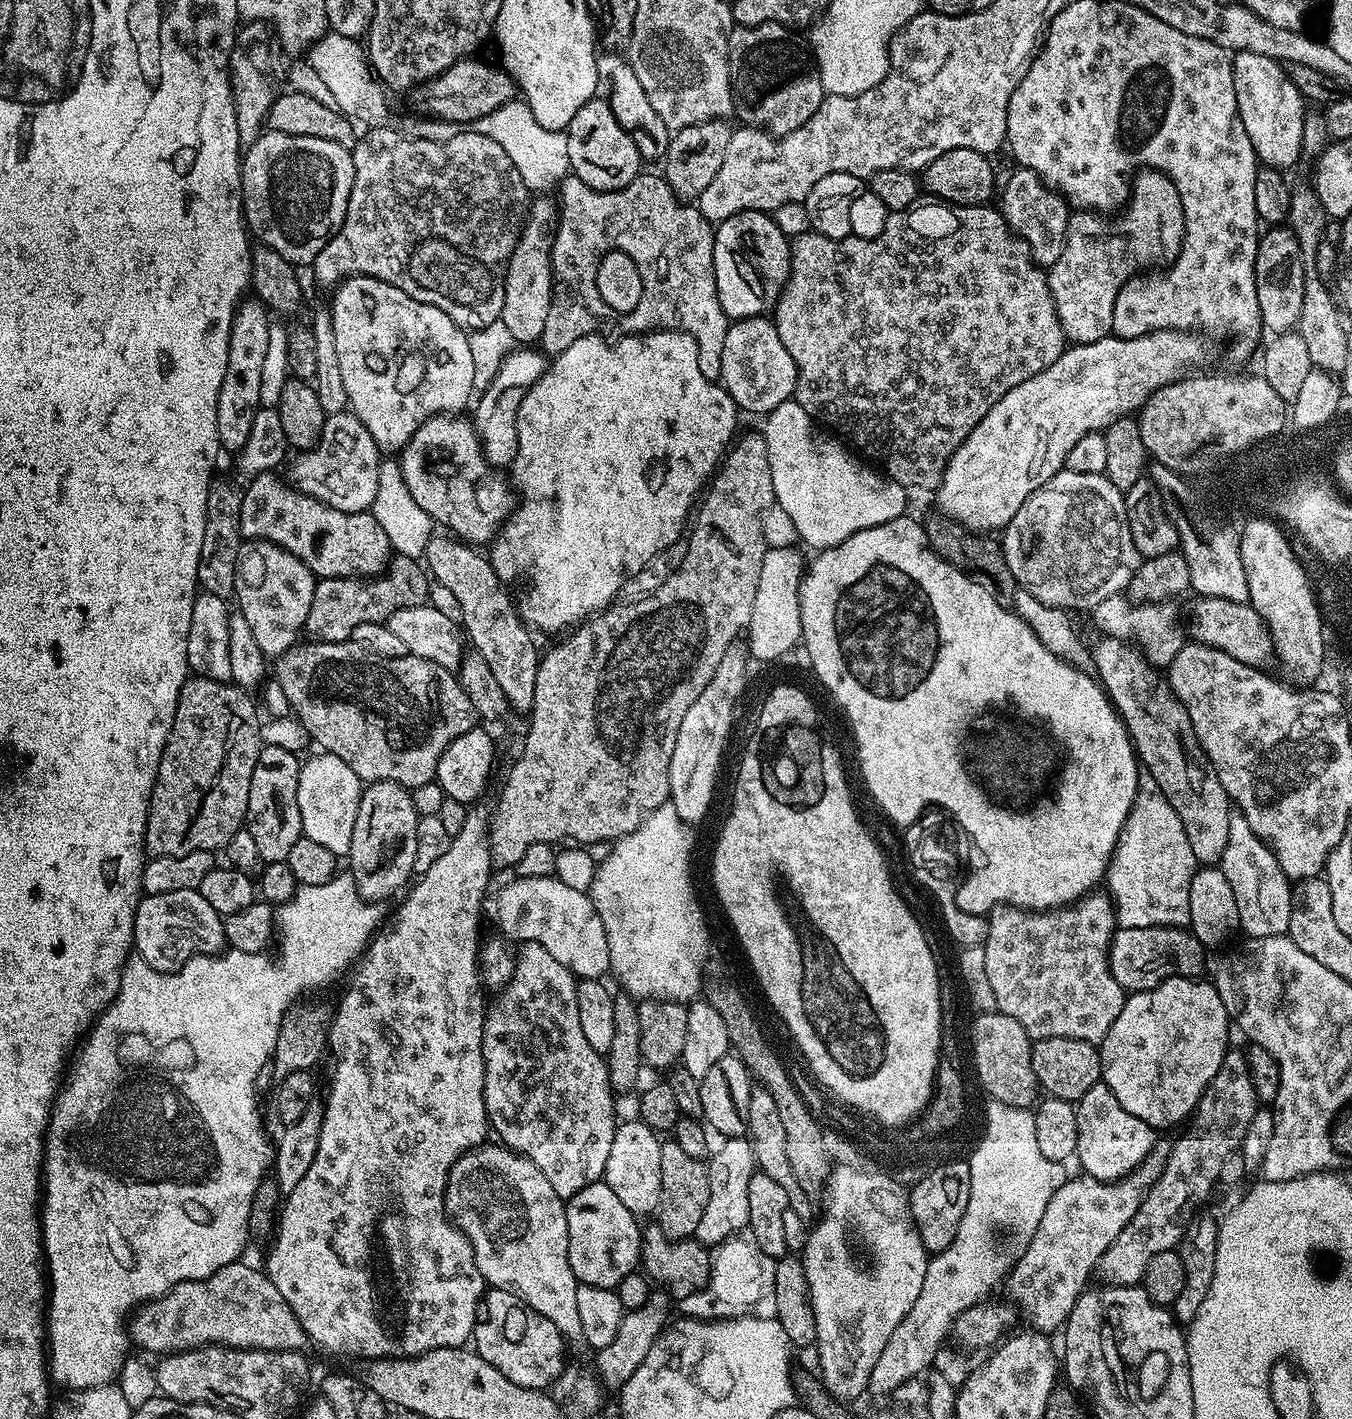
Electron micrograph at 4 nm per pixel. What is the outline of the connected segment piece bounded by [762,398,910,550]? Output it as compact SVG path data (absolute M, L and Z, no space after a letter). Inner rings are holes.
M795 398L782 402L782 406L774 406L774 410L770 410L763 420L762 431L770 462L770 478L774 482L776 495L775 507L786 510L790 522L794 522L797 537L803 543L805 540L812 550L833 548L858 530L873 528L905 515L907 508L904 507L908 504L909 489L903 488L897 480L885 478L875 467L865 463L859 455L851 456L839 439L836 441L823 436L812 416L806 414L806 410L802 410L802 406Z

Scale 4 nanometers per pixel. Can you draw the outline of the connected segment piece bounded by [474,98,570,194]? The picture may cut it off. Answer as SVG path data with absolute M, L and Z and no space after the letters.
M523 99L506 102L506 106L498 106L492 114L486 114L486 118L478 118L474 131L486 134L486 138L498 142L498 146L506 150L510 162L514 162L514 170L522 174L522 182L533 193L543 193L552 183L553 187L569 175L567 135L563 131L546 130L546 126L535 120L530 106Z

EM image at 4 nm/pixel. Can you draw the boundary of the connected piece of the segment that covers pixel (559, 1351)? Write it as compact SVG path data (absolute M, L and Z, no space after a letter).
M489 1287L482 1301L482 1311L476 1321L474 1351L482 1358L486 1358L490 1366L502 1370L502 1374L506 1374L510 1382L518 1382L518 1386L544 1390L549 1387L547 1384L552 1384L559 1378L560 1371L564 1368L566 1341L564 1335L558 1330L558 1326L554 1326L554 1322L542 1318L542 1314L538 1314L533 1308L522 1303L515 1291Z

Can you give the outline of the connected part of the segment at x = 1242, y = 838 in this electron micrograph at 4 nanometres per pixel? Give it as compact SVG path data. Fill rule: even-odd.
M1233 814L1230 818L1230 834L1226 837L1226 850L1218 867L1234 890L1240 919L1239 931L1245 932L1245 937L1257 940L1287 933L1290 926L1293 885L1267 842L1258 838L1258 834L1254 834L1250 822L1246 822L1242 815Z

